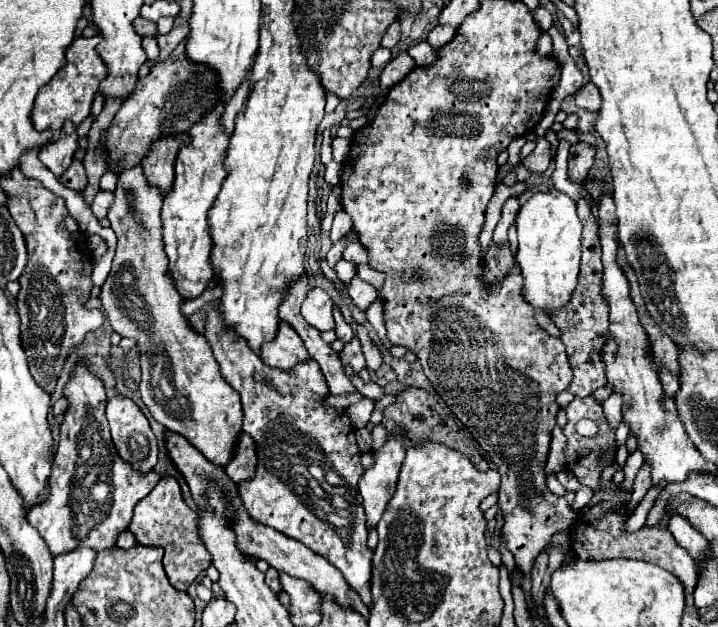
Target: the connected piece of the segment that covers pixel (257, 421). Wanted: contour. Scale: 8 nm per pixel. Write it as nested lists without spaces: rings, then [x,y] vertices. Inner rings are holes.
[[[220,300],[210,304],[204,336],[212,346],[222,376],[242,396],[242,410],[244,410],[242,430],[248,432],[256,442],[256,456],[258,456],[256,472],[252,478],[242,480],[238,484],[238,492],[246,512],[252,516],[252,520],[266,524],[306,544],[310,550],[314,550],[320,556],[326,556],[326,560],[330,560],[330,564],[334,564],[342,572],[350,588],[354,588],[360,594],[362,602],[366,606],[372,606],[372,596],[370,596],[372,552],[366,548],[366,536],[368,536],[366,516],[362,508],[362,498],[358,494],[358,480],[364,474],[364,468],[360,464],[362,452],[356,444],[354,426],[350,424],[348,414],[344,410],[326,408],[320,402],[320,394],[322,394],[320,390],[328,390],[320,366],[314,360],[300,362],[290,370],[274,370],[266,366],[254,354],[254,350],[250,350],[248,342],[244,338],[238,338],[238,334],[234,334],[234,330],[226,326],[220,312]]]

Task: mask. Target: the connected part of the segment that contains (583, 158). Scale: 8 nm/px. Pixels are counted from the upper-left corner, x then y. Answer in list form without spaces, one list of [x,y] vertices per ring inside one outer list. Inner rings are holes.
[[[578,142],[570,146],[570,158],[568,158],[568,178],[580,186],[586,184],[588,170],[594,162],[594,148],[586,142]]]

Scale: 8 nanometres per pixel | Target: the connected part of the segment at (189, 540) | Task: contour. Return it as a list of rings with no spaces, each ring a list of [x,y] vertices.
[[[162,476],[154,490],[142,498],[142,502],[138,502],[128,530],[136,536],[138,544],[164,548],[164,570],[170,584],[178,590],[186,592],[188,586],[200,576],[200,572],[212,564],[210,554],[198,536],[198,514],[186,506],[174,476]]]

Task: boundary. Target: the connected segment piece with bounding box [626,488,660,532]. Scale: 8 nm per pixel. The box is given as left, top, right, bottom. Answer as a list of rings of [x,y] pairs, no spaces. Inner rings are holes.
[[[650,488],[650,490],[646,492],[644,500],[638,504],[638,508],[636,508],[636,510],[630,514],[630,518],[626,520],[626,532],[638,532],[638,530],[644,526],[646,516],[648,516],[650,508],[654,506],[654,502],[656,502],[658,494],[660,494],[660,492],[656,492],[654,488]]]

